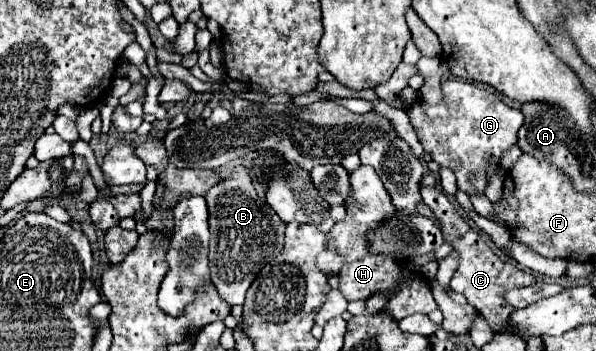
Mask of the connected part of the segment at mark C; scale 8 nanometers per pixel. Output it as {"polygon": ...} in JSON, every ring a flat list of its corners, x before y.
{"polygon":[[421,187,421,195,425,205,435,213,435,217,439,219,441,227,443,227,443,237,447,243,453,245,453,249,457,249,461,253,461,261,459,267,451,279,451,289,457,293,463,293,467,297,467,301,487,319,487,323,491,325,493,331,501,331,507,325,509,315,515,311,511,305,507,305,505,301,505,293,507,289,515,289,515,287,527,287,531,283,535,283,535,277,521,271,519,267,505,263,503,259,499,259,491,247,479,237,477,231,473,231,469,227,467,221,461,219,461,215,455,211,453,203,449,201,449,197,435,189,435,187]]}

